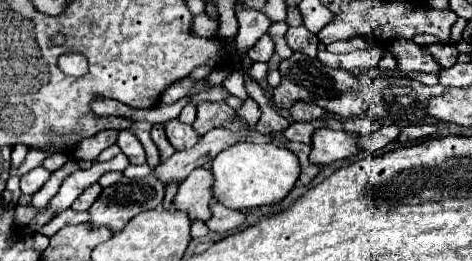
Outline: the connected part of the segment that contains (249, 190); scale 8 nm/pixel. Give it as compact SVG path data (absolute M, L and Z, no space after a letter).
M277 143L233 145L215 157L215 161L211 163L211 171L215 175L213 197L219 203L239 211L281 203L295 187L295 181L299 179L299 173L301 173L297 155Z

